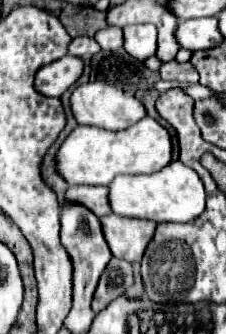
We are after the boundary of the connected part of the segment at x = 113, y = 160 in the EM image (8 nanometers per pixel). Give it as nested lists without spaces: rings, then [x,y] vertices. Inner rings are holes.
[[[143,117],[129,129],[123,131],[105,131],[97,127],[77,125],[61,143],[55,165],[57,173],[69,185],[109,185],[115,175],[139,175],[155,173],[171,161],[171,137],[165,127],[155,119]]]

